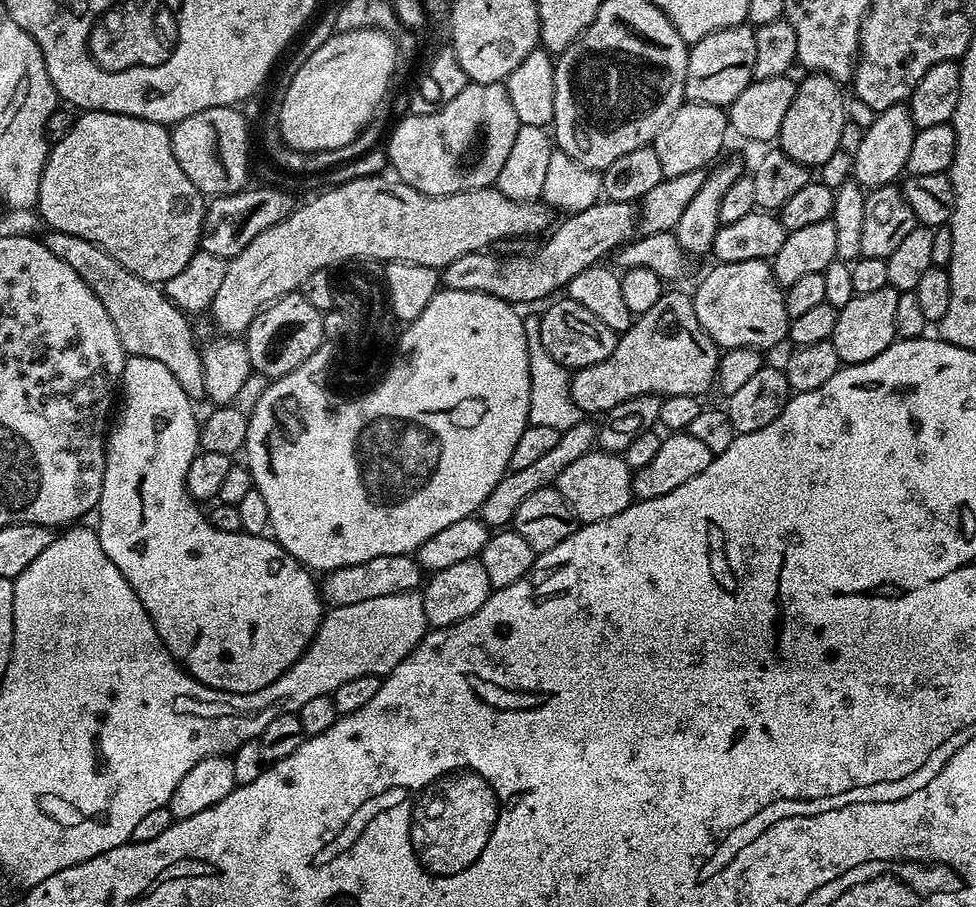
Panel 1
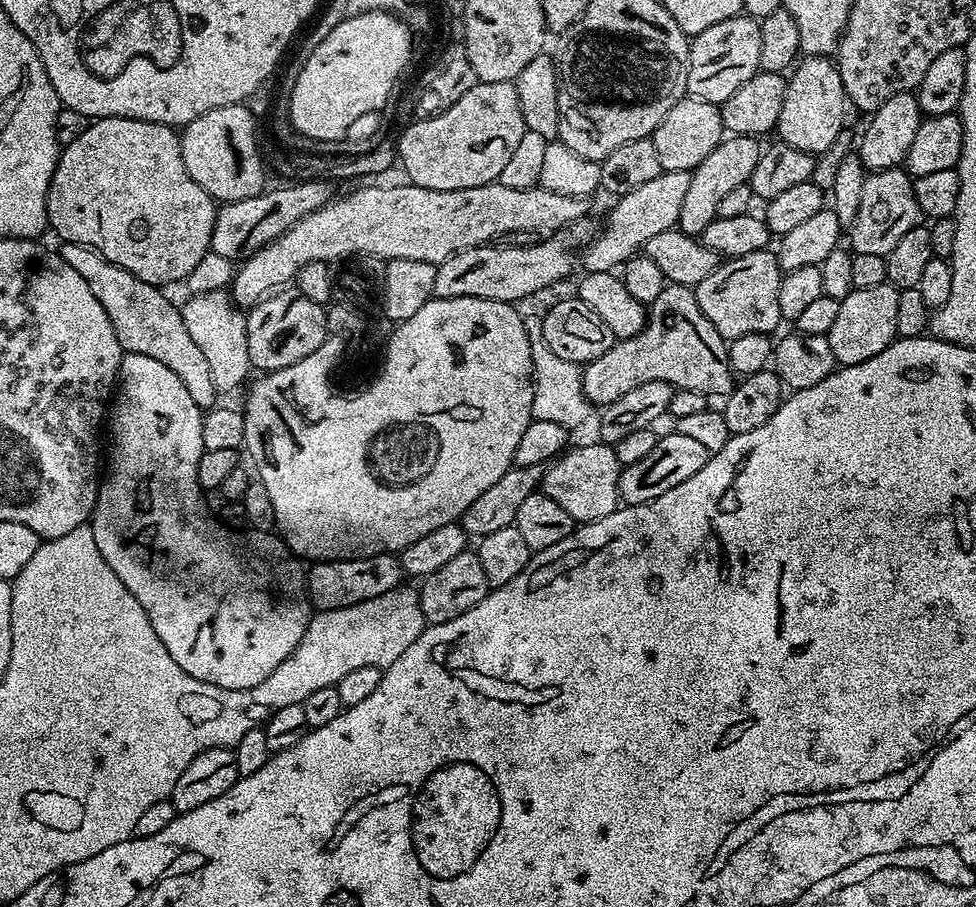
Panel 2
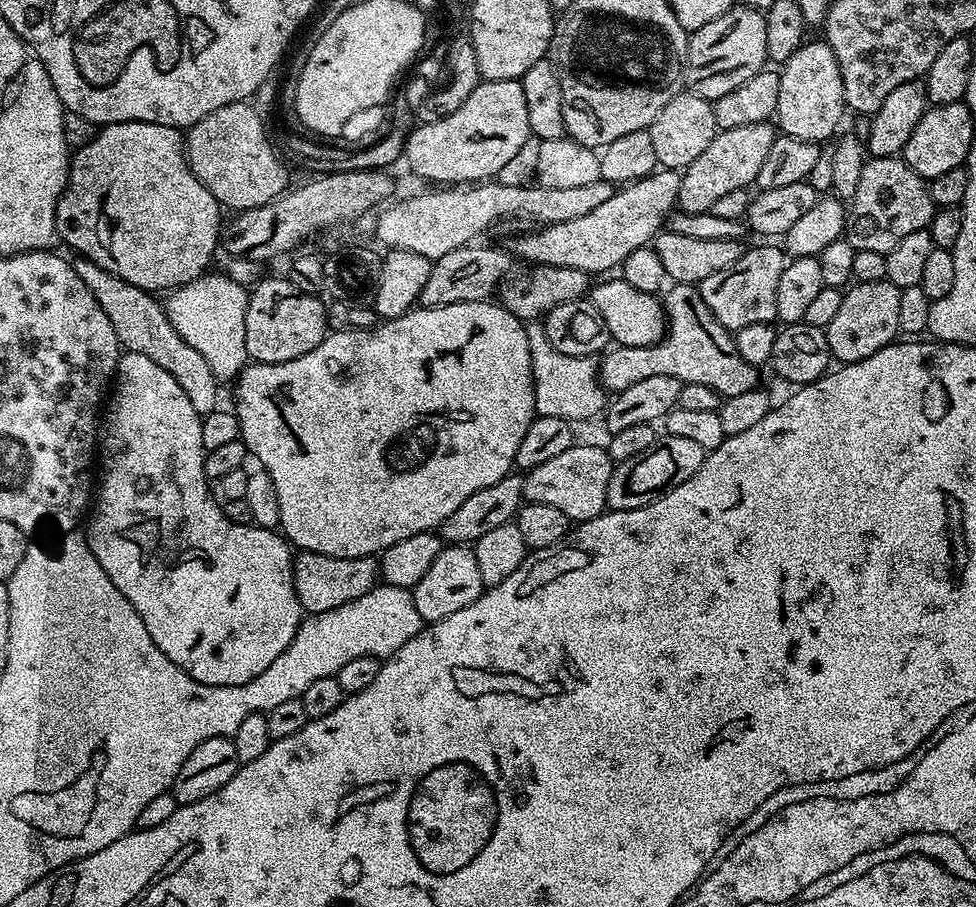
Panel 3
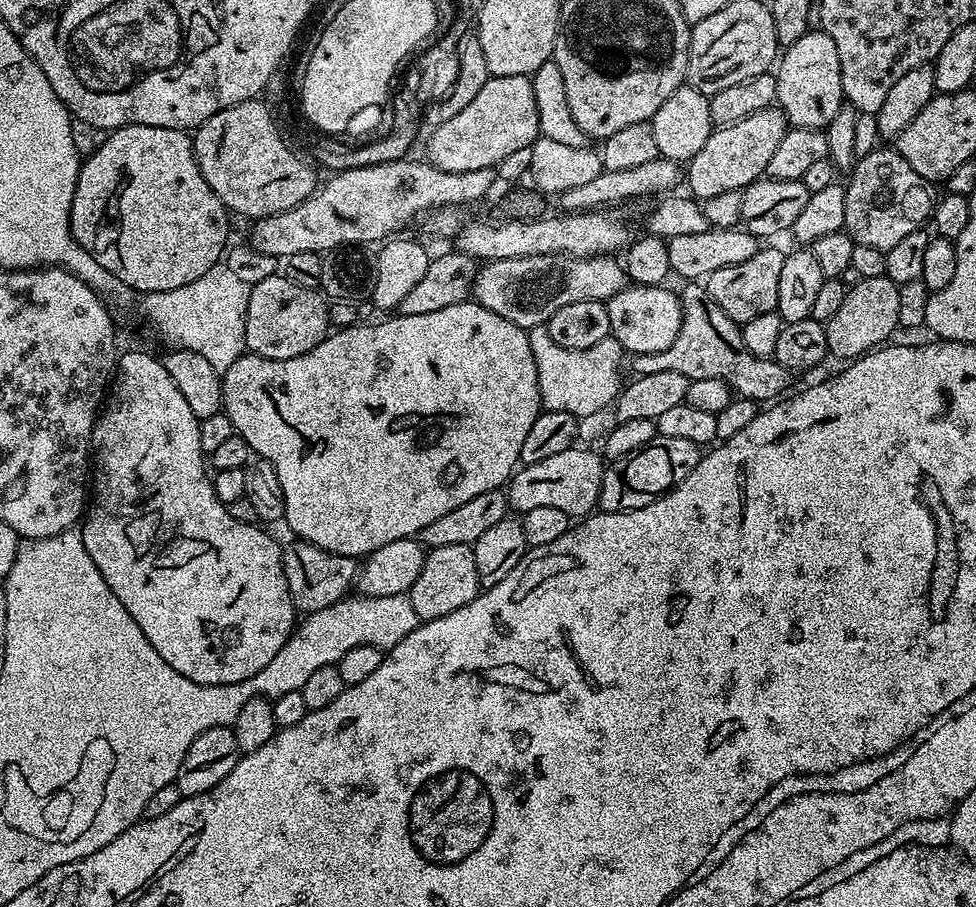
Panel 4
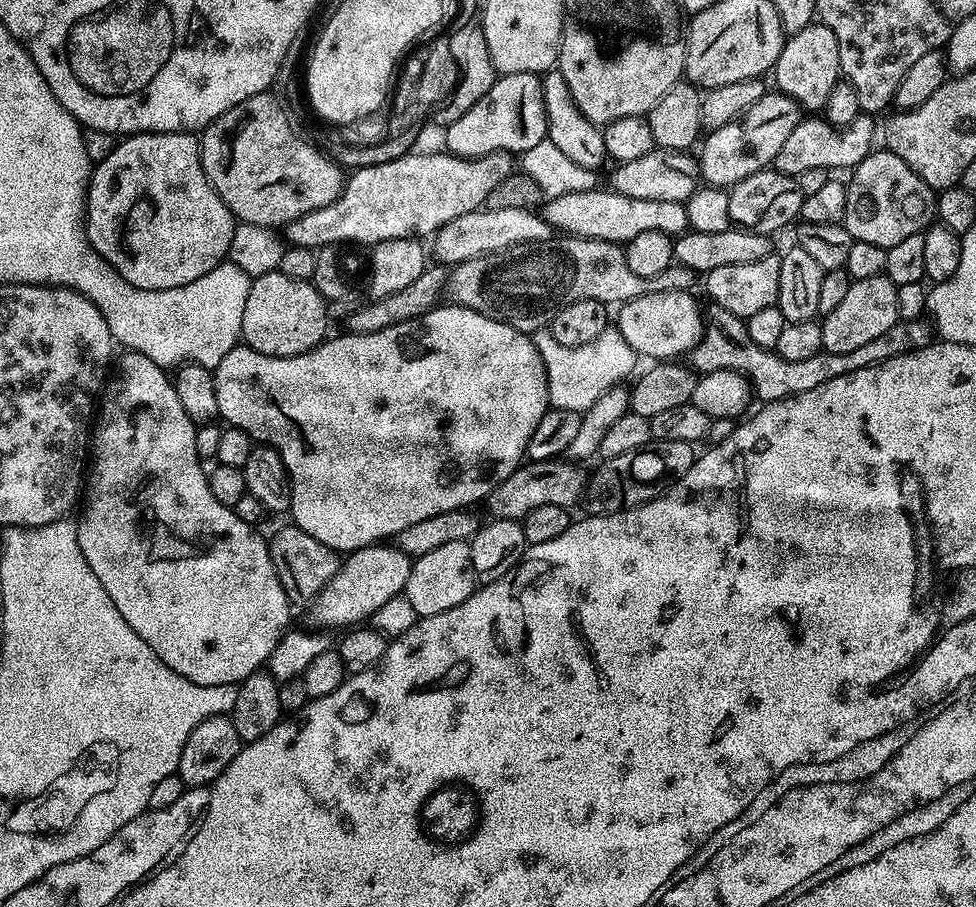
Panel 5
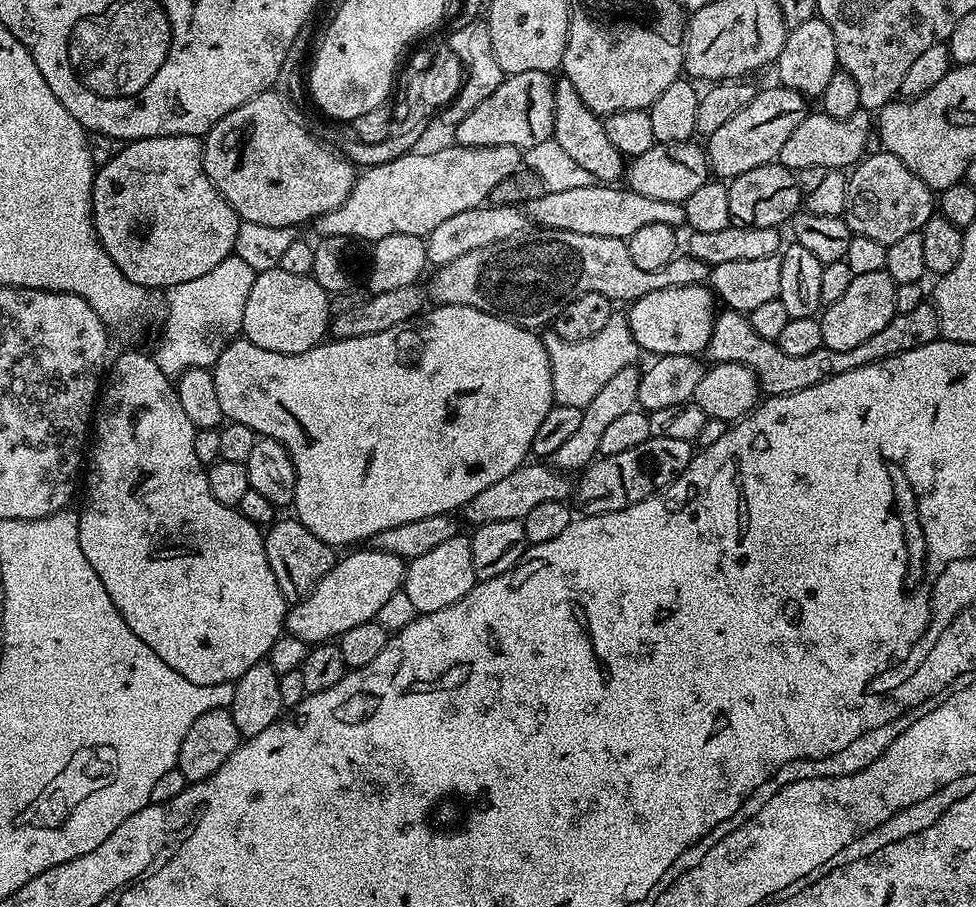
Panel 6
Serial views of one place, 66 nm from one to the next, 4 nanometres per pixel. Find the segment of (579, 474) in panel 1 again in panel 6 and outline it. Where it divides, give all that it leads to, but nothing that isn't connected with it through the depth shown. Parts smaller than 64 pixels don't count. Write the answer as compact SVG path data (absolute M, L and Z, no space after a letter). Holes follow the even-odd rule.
M548 462L532 463L521 464L518 470L514 470L514 474L506 474L506 478L494 482L494 486L489 486L487 490L482 490L482 494L474 494L474 498L470 498L470 502L464 505L462 515L472 526L507 520L523 521L524 516L530 514L530 510L534 510L534 506L541 502L567 501L573 495L574 484L569 473L560 471Z

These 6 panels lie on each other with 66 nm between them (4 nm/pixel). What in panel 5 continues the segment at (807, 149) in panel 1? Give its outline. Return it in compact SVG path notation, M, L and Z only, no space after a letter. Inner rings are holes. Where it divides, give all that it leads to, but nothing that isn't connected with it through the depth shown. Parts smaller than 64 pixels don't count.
M813 22L806 26L806 30L798 30L798 34L787 37L776 59L775 76L775 87L789 96L805 113L819 113L826 106L834 86L842 80L838 38L834 38L834 30L825 24Z

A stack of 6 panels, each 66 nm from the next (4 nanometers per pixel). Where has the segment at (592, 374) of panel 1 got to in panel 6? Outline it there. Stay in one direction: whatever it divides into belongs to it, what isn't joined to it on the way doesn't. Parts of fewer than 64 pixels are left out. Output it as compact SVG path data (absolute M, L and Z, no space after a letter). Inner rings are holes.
M925 302L914 306L914 310L909 312L897 312L896 317L881 332L866 338L866 342L854 346L854 350L830 350L823 347L813 350L810 354L798 354L793 357L785 354L774 340L767 340L755 333L754 326L750 326L745 313L720 310L716 313L706 356L709 356L712 364L744 364L756 375L761 393L769 397L794 394L798 390L818 386L818 382L826 378L834 378L838 374L846 374L846 370L854 370L858 366L885 360L894 354L902 354L906 350L926 346L926 342L934 342L938 339L941 339L940 319L935 307Z

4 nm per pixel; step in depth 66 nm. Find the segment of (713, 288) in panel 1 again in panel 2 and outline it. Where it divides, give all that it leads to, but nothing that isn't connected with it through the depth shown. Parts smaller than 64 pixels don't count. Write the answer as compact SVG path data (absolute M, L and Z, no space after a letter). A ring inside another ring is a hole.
M772 250L742 254L725 259L714 274L702 278L694 291L702 314L710 318L714 330L722 334L727 342L742 338L742 334L772 334L782 324L778 310L778 286L780 285L780 262L777 253Z

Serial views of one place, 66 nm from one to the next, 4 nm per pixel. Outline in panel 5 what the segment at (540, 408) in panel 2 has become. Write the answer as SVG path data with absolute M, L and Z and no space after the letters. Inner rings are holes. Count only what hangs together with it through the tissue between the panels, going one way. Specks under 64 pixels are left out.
M548 326L531 333L531 337L546 370L548 402L553 408L582 414L590 406L594 406L594 402L598 402L598 398L602 398L606 390L623 385L624 378L628 375L631 377L637 371L636 351L630 346L630 342L626 342L626 338L622 338L615 326L602 330L602 334L594 338L594 342L585 342L583 346L562 346L562 342L556 341Z

